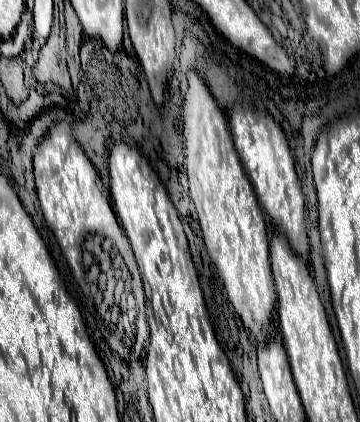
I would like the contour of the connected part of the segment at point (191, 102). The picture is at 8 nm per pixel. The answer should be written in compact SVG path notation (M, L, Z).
M196 71L188 73L188 93L182 101L182 121L186 149L184 165L206 251L214 261L218 275L224 279L228 299L242 317L244 327L248 327L256 343L262 345L270 339L270 319L276 303L266 223L250 179L246 177L234 149L226 115L220 111L206 81Z

